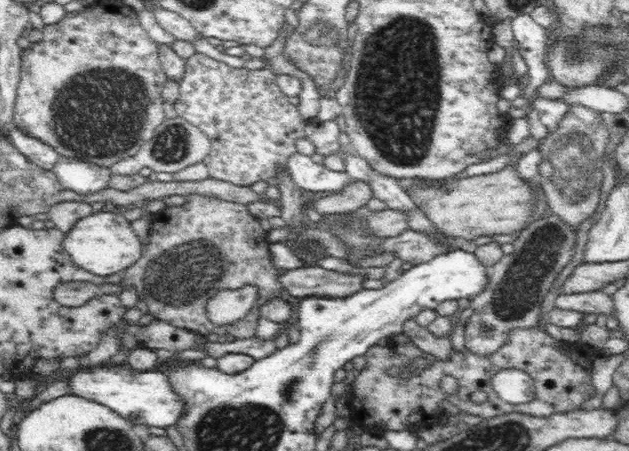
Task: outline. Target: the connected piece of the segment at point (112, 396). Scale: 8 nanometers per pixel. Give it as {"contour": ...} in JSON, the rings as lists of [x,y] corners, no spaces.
{"contour":[[[94,368],[90,372],[78,372],[70,376],[70,392],[72,395],[87,398],[107,406],[133,425],[158,426],[170,428],[177,424],[184,413],[185,405],[178,393],[171,388],[170,381],[162,371],[134,372],[128,368]]]}

